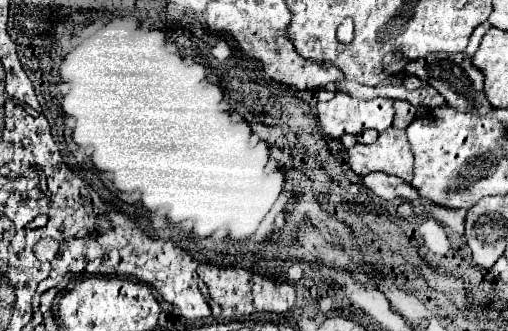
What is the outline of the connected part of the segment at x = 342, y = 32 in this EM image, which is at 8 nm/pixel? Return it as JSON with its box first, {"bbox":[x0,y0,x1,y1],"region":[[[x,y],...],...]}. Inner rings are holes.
{"bbox":[337,18,354,44],"region":[[[351,18],[345,19],[337,29],[337,39],[348,44],[354,38],[354,24]]]}

